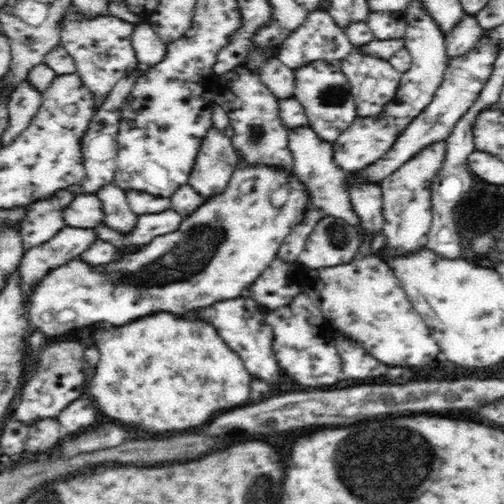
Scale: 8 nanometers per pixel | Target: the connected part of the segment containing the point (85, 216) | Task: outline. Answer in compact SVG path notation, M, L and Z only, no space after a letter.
M95 193L76 195L62 212L66 227L96 228L103 224L102 200Z

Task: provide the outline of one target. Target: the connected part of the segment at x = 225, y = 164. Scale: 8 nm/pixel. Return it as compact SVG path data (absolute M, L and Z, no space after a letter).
M212 125L202 140L187 183L203 197L221 193L228 186L238 158L231 138Z

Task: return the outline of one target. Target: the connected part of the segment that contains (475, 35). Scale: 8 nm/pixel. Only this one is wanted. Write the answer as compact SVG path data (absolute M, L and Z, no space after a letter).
M465 13L463 19L460 19L458 24L445 36L448 58L466 54L476 44L483 31L478 25L478 19L474 15Z

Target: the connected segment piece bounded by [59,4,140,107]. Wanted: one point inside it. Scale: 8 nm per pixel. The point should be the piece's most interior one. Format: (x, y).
(101, 47)

